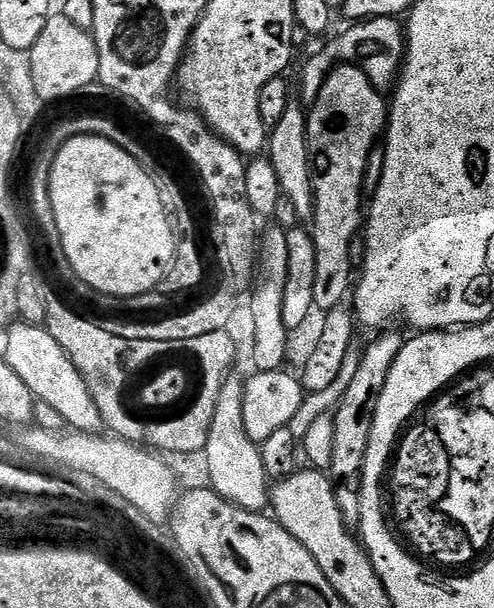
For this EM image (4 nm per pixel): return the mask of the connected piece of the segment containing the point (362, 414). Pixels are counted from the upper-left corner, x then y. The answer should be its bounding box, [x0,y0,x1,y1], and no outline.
[326,332,405,528]

